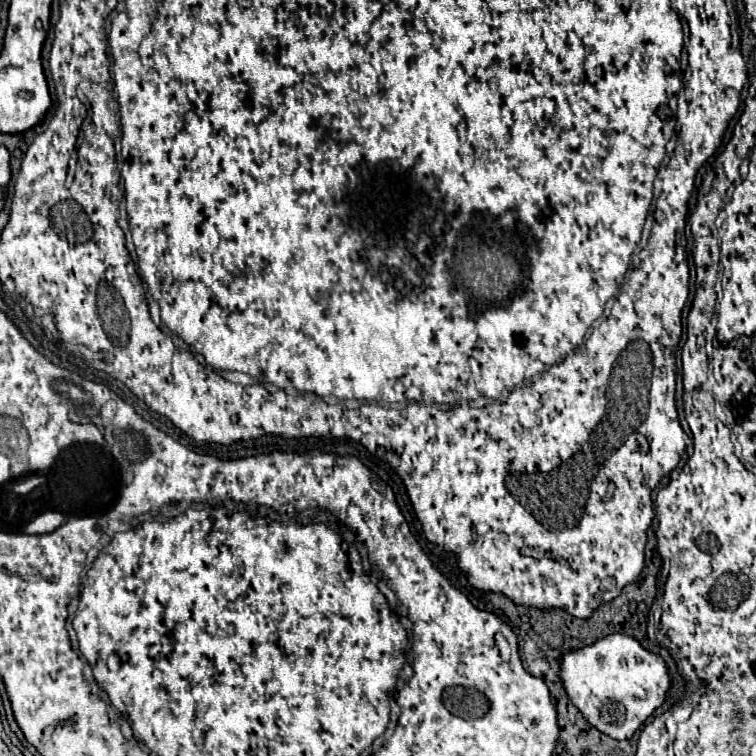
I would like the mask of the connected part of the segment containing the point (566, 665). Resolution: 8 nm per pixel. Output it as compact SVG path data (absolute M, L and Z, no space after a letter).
M610 634L590 646L564 654L560 660L560 680L580 714L614 740L630 738L664 702L670 686L664 660L650 654L638 640L626 634Z

